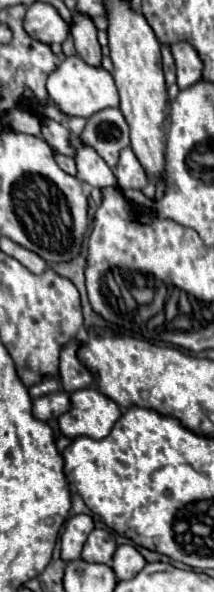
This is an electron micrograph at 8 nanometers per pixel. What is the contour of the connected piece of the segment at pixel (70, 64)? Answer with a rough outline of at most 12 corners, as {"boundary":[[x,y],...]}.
{"boundary":[[66,57],[48,77],[54,105],[88,119],[118,107],[112,75]]}

